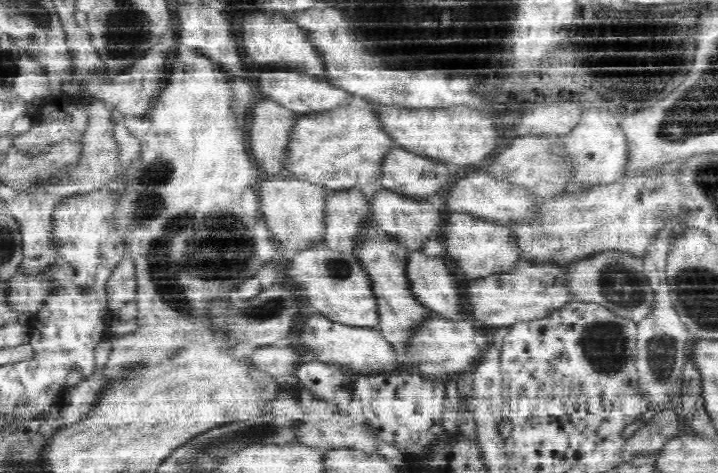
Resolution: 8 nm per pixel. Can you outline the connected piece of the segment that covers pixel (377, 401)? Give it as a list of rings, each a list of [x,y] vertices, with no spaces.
[[[404,371],[404,374],[388,374],[380,373],[378,376],[370,376],[370,378],[362,378],[356,384],[356,394],[360,394],[362,402],[364,402],[364,414],[366,418],[372,422],[374,430],[380,430],[380,436],[386,442],[400,442],[400,446],[404,446],[408,452],[414,454],[422,454],[426,446],[440,442],[442,440],[442,403],[445,397],[445,387],[440,380],[424,380],[419,374],[410,371]]]

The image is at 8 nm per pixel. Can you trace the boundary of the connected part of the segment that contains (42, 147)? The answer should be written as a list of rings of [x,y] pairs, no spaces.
[[[58,94],[58,96],[50,96],[38,107],[40,110],[33,114],[30,120],[30,128],[16,134],[14,139],[15,148],[24,153],[44,154],[56,145],[60,145],[64,140],[80,141],[84,138],[88,124],[90,124],[90,106],[89,98],[82,96],[66,96],[66,94]]]

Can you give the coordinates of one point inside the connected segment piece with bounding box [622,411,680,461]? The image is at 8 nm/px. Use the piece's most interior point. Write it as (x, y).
(663, 426)

